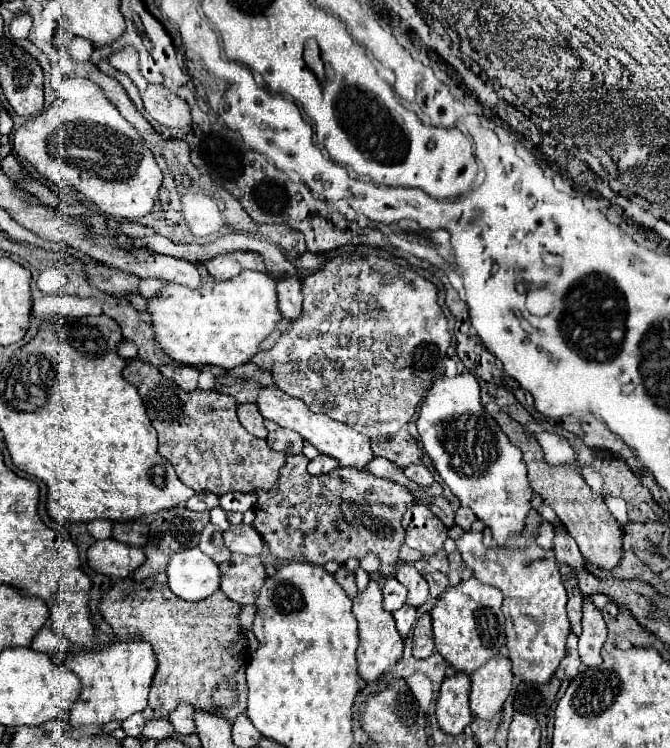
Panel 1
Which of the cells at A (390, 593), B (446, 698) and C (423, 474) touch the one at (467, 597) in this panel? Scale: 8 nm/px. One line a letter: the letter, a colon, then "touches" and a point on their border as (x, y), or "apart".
A: apart
B: touches (463, 672)
C: apart

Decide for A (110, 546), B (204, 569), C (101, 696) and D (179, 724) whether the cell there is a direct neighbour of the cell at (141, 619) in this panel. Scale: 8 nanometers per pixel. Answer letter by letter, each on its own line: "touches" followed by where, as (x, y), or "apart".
A: touches (123, 579)
B: touches (184, 598)
C: touches (155, 658)
D: touches (180, 704)

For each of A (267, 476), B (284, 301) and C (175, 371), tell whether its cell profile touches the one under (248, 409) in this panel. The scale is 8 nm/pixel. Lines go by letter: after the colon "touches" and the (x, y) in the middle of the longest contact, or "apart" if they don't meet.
A: touches (245, 428)
B: apart
C: apart

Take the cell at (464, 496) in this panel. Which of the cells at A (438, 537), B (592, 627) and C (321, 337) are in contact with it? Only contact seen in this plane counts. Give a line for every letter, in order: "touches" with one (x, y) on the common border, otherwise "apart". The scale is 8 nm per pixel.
A: apart
B: apart
C: touches (427, 392)

